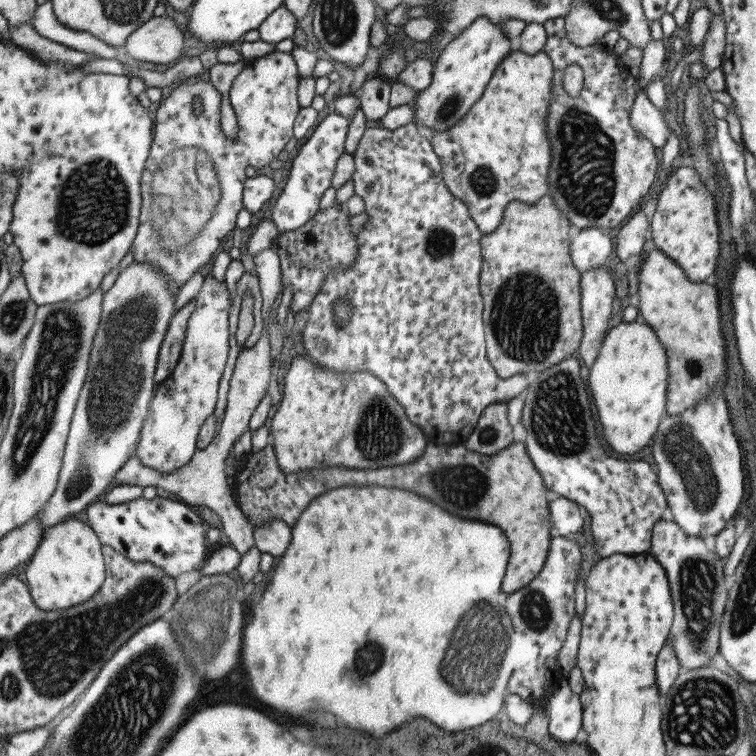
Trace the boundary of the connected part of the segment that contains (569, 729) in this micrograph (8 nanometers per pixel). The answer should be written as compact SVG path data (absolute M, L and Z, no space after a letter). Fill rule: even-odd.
M566 678L553 690L544 712L548 716L551 737L565 743L574 742L582 728L582 703L579 695L570 688Z

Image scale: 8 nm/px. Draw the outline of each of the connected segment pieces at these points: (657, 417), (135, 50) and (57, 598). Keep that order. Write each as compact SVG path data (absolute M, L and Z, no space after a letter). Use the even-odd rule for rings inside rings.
M640 319L625 322L611 328L602 342L598 358L592 364L589 374L590 390L594 397L594 404L598 410L604 436L608 446L620 454L634 454L644 448L658 432L660 422L668 416L666 410L666 394L668 394L668 355L666 347L660 342L656 331L648 323Z
M153 16L128 36L125 48L134 60L147 66L168 65L182 54L184 34L172 18Z
M70 519L48 527L42 543L38 546L36 553L30 558L26 568L26 582L33 604L42 611L51 612L56 610L67 610L78 604L90 600L106 580L105 558L101 549L98 535L88 526L88 523L78 519Z

